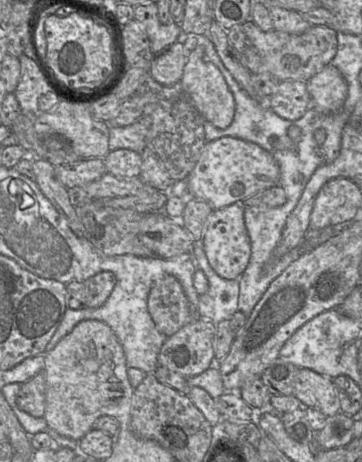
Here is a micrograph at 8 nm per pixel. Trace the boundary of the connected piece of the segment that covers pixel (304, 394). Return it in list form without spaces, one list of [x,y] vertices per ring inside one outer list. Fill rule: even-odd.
[[[299,368],[294,396],[303,407],[312,407],[327,417],[341,412],[340,399],[333,380],[308,368]]]

